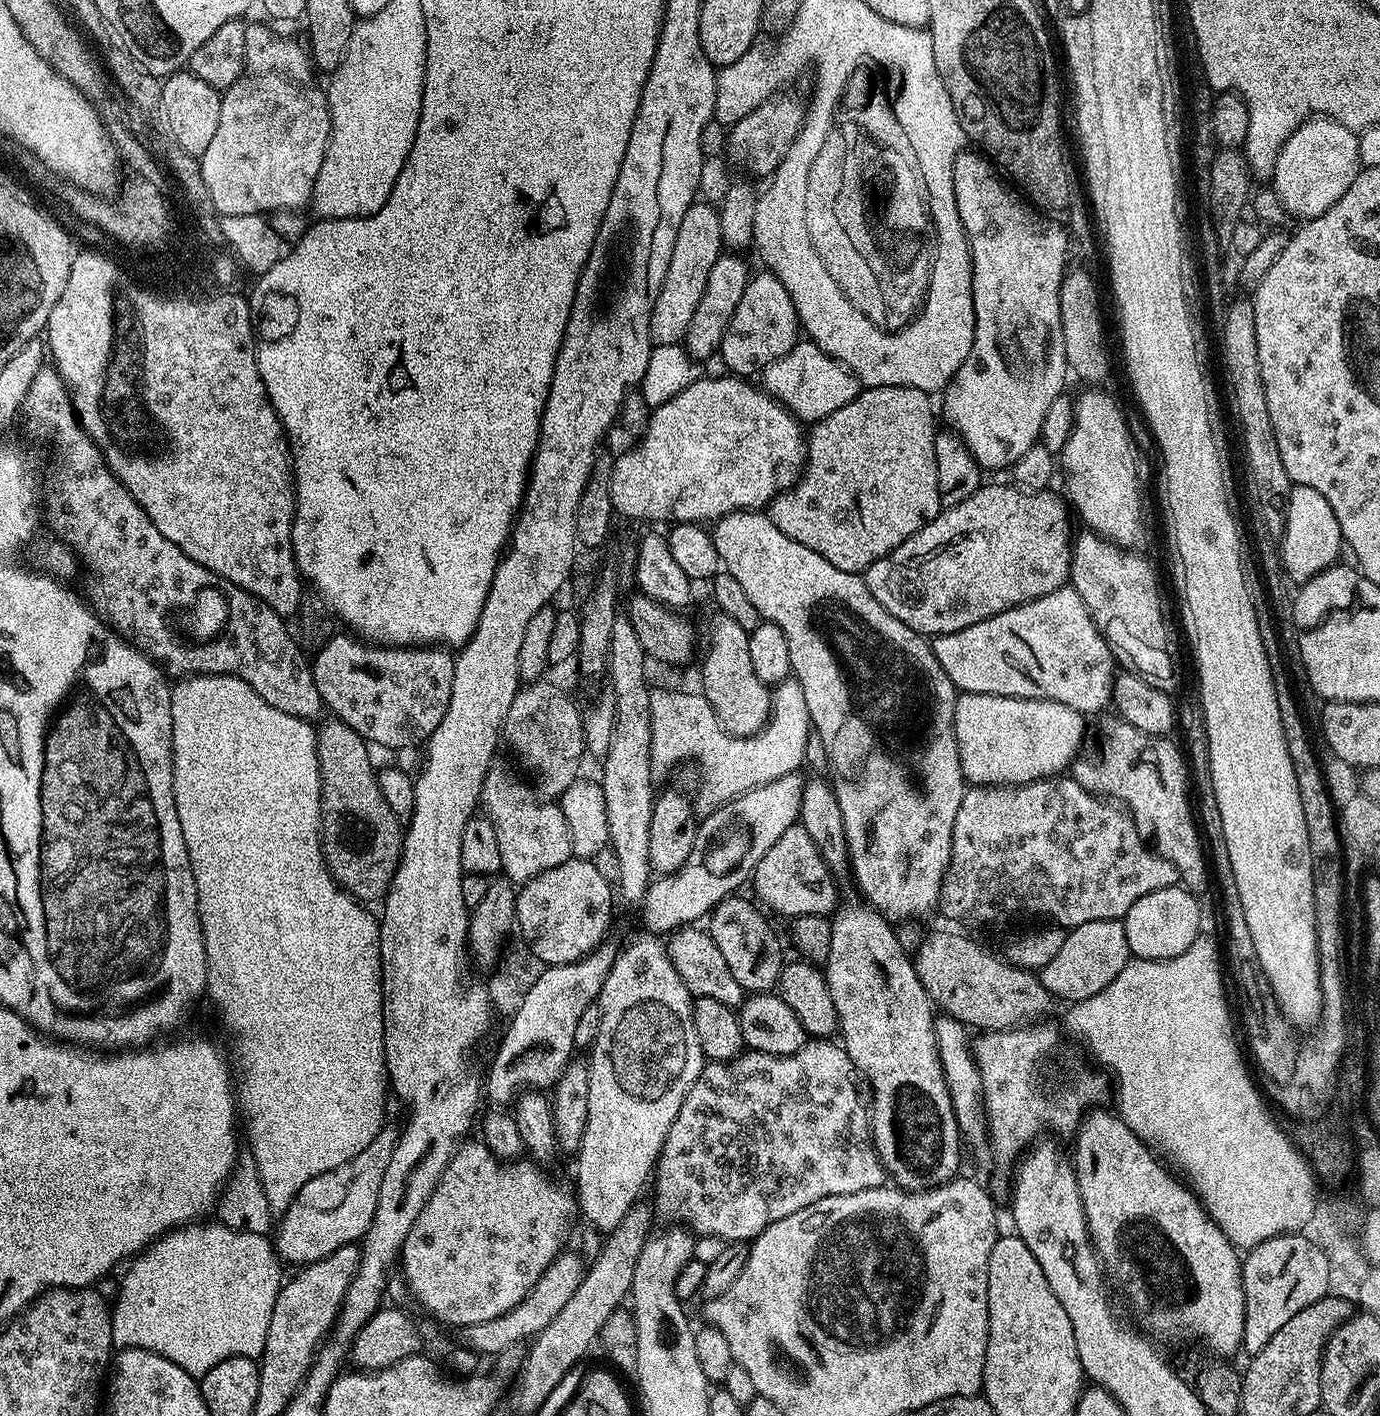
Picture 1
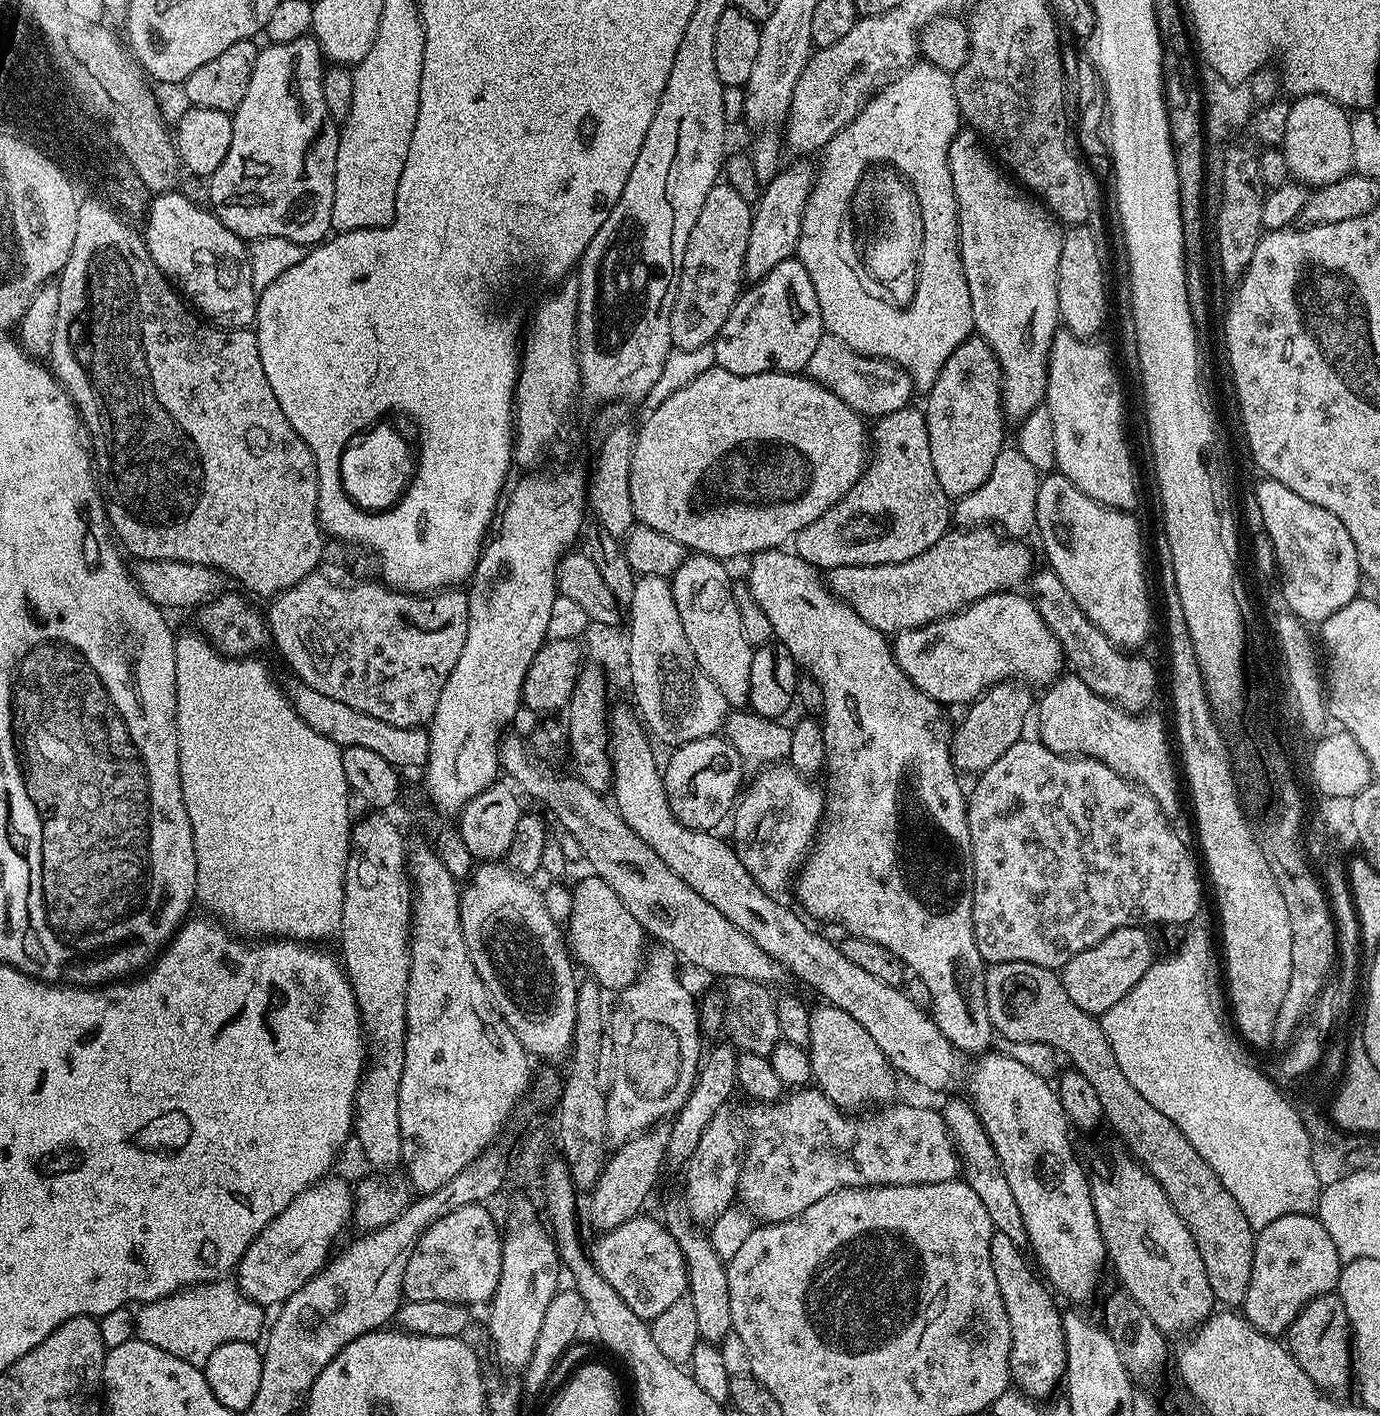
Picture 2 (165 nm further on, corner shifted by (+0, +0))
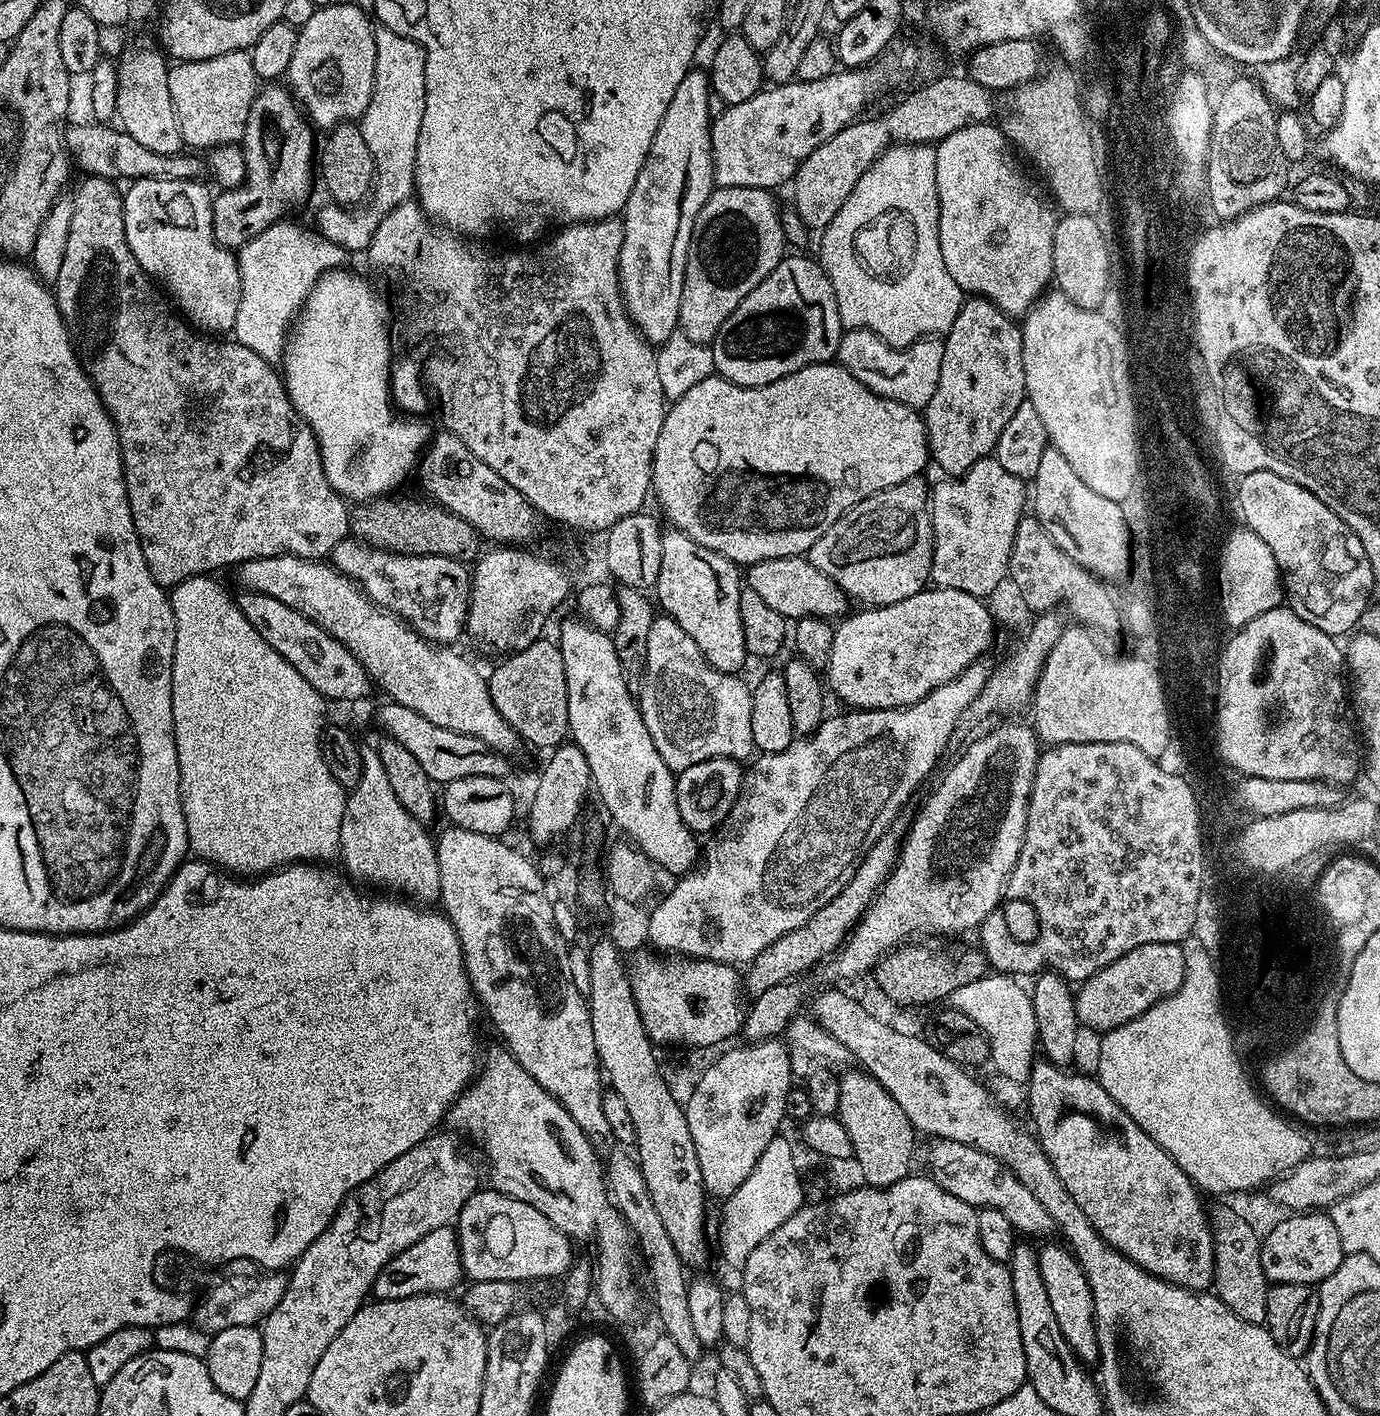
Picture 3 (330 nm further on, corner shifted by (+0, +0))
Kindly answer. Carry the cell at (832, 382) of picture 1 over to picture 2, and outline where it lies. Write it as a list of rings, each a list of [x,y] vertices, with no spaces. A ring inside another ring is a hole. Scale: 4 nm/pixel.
[[[826,334],[820,339],[806,372],[865,418],[879,418],[894,410],[907,408],[911,401],[908,399],[914,396],[914,385],[906,369],[897,368],[889,360],[875,360],[873,356],[858,354],[837,336]]]

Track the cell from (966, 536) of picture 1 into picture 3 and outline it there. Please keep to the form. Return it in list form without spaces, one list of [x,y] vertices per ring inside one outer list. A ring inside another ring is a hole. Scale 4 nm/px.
[[[804,556],[770,558],[747,565],[746,587],[754,590],[773,610],[778,610],[778,614],[782,614],[792,622],[801,620],[803,616],[840,618],[849,611],[850,597]]]

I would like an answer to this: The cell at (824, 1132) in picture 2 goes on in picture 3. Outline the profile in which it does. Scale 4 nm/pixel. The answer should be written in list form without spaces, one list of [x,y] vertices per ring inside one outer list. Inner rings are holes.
[[[941,1139],[937,1144],[939,1145],[932,1152],[930,1176],[938,1186],[942,1186],[942,1190],[954,1194],[954,1198],[962,1198],[962,1202],[977,1210],[1000,1208],[1017,1233],[1048,1236],[1057,1231],[1056,1220],[1050,1218],[1046,1206],[1042,1206],[1042,1202],[1038,1202],[1038,1198],[1034,1198],[1034,1194],[1030,1194],[1030,1190],[1022,1186],[1022,1182],[1018,1182],[1016,1175],[1004,1167],[1001,1160],[962,1142]]]

